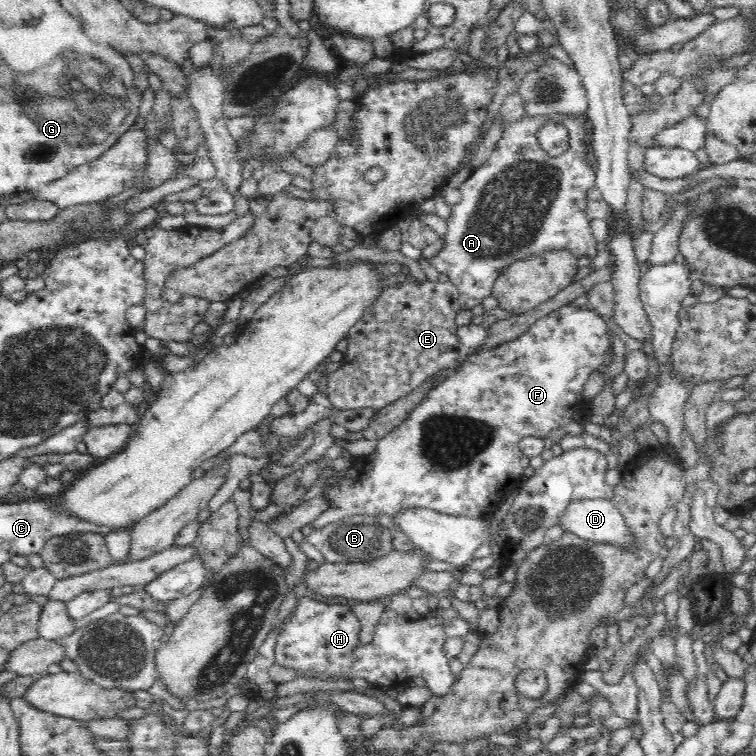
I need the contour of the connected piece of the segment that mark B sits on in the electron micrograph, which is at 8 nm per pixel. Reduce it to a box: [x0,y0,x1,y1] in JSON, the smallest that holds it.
[306,514,394,563]

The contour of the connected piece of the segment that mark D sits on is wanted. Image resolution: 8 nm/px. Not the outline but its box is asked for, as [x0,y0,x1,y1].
[560,497,628,544]

